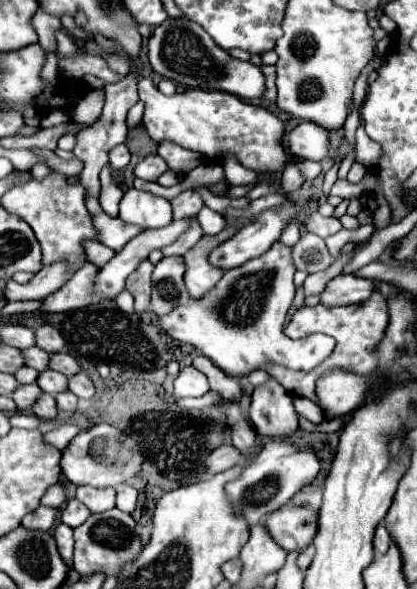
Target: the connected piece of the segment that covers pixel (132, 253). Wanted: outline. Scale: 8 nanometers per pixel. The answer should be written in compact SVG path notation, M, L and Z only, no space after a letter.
M184 217L180 221L172 221L166 227L160 229L144 229L140 235L136 235L122 251L114 255L112 261L108 261L94 277L94 289L106 297L116 297L124 289L126 277L144 261L148 259L148 253L154 249L162 249L170 243L174 243L194 221L196 217Z

